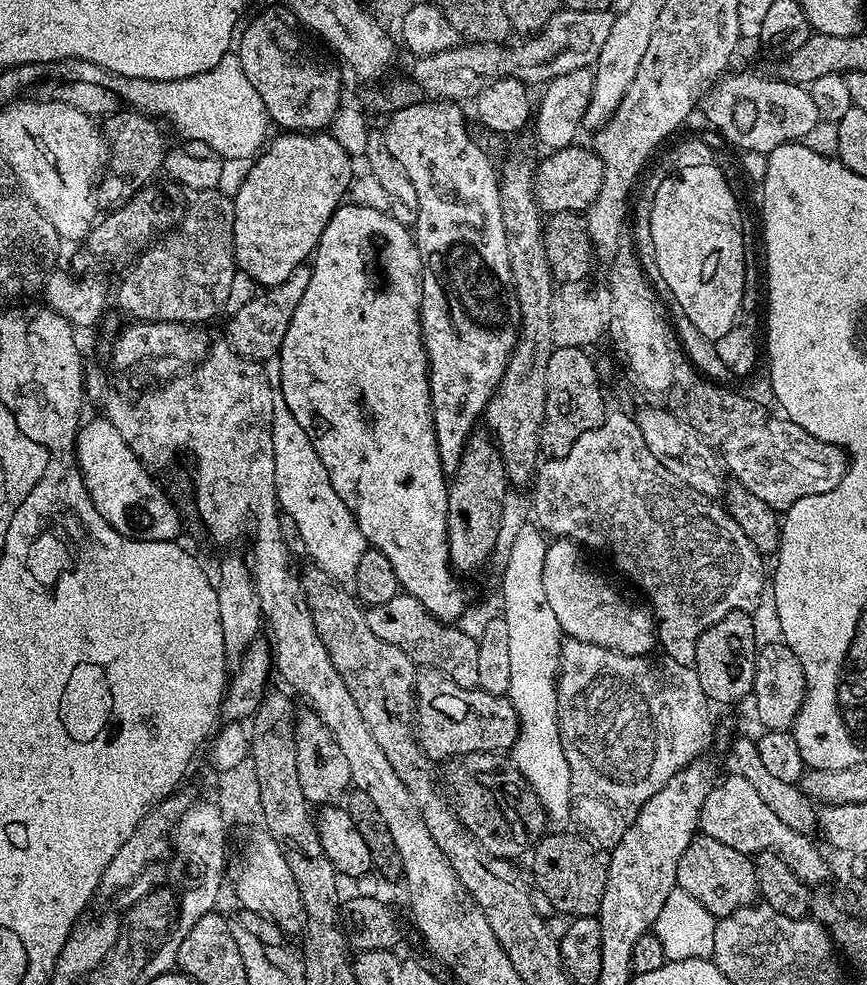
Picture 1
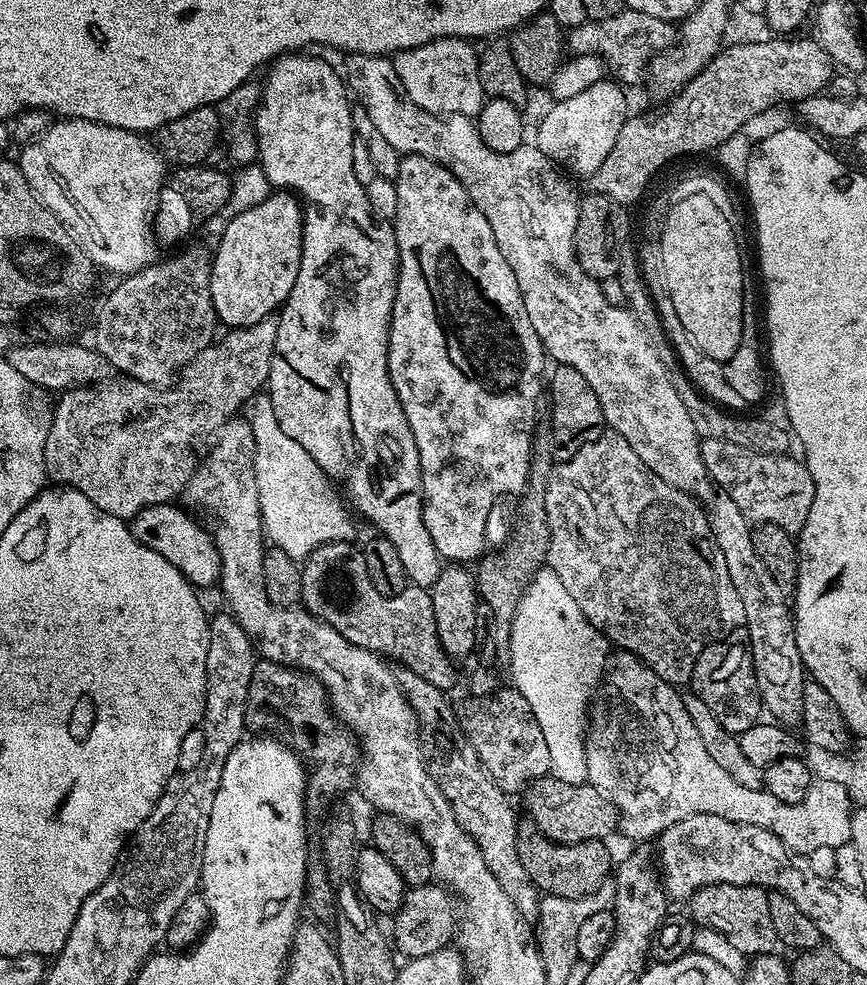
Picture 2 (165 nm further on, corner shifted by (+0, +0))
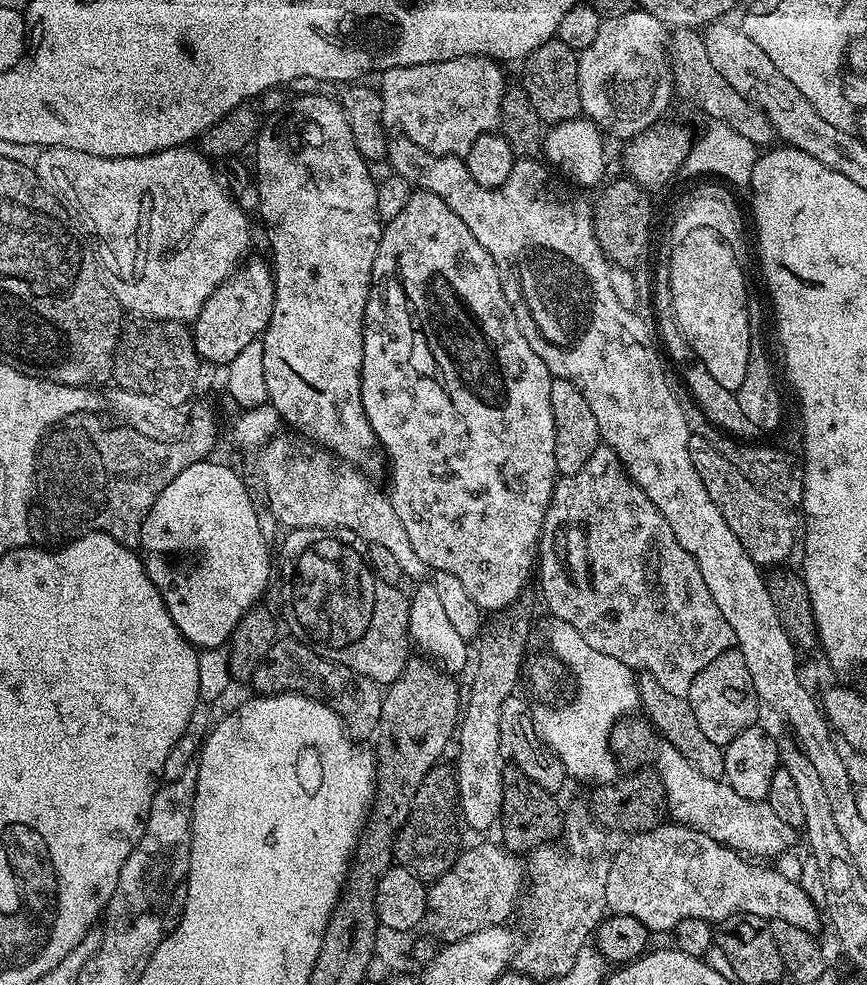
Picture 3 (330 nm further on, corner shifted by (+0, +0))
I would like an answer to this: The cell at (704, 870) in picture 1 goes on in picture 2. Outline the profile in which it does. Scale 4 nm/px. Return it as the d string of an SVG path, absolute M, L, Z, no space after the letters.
M707 884L686 902L686 912L699 927L726 934L731 944L746 958L766 956L777 951L774 922L770 922L768 892L757 884Z

